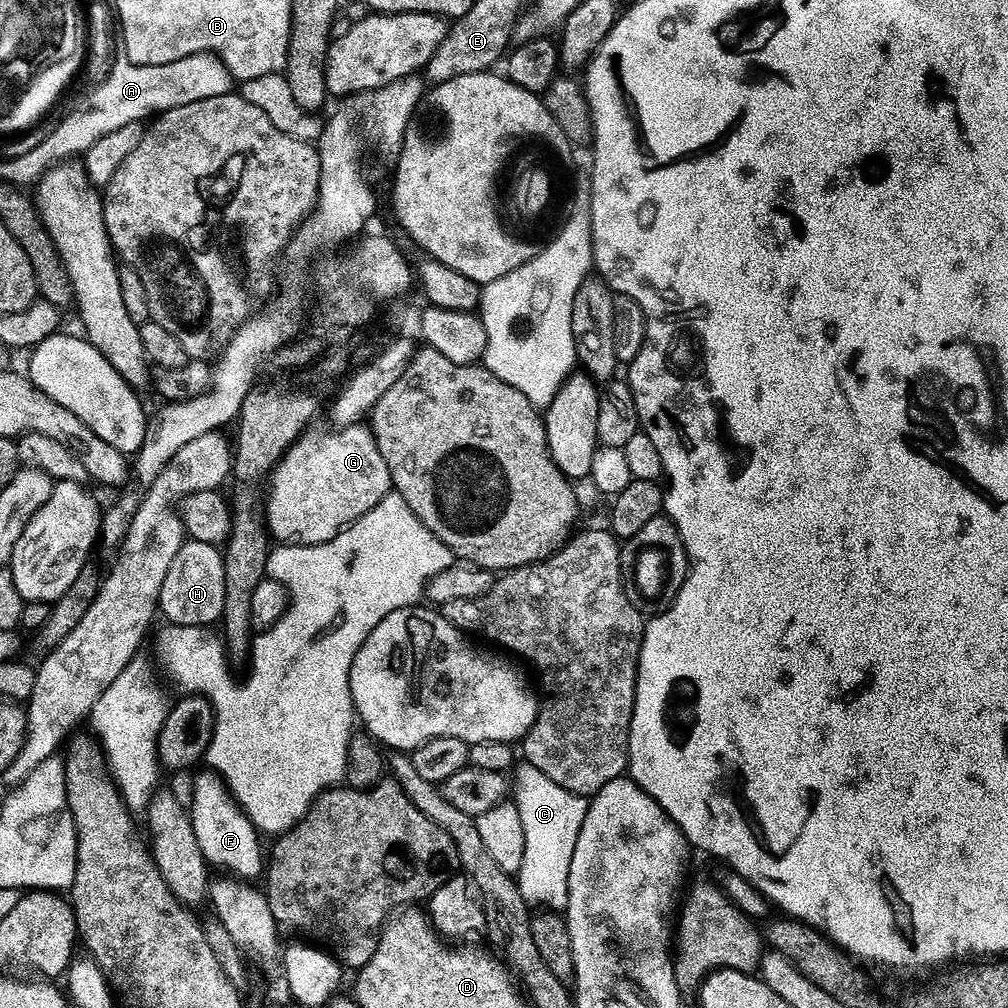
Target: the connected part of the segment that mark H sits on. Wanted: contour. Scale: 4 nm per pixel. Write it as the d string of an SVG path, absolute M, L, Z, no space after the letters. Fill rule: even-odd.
M187 539L174 556L162 583L159 611L176 625L209 627L223 617L225 608L225 564L217 545Z

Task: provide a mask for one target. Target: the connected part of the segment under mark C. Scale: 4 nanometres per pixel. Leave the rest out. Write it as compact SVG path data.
M517 763L515 772L514 803L526 834L526 850L518 873L522 898L529 906L540 904L536 906L544 910L563 909L568 902L570 854L574 854L574 842L578 842L578 830L582 830L588 800L570 790L562 790L558 782L550 782L550 778L533 764Z

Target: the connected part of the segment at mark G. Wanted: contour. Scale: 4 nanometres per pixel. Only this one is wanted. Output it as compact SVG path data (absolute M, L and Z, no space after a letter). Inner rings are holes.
M359 422L333 432L333 436L326 437L320 448L314 449L308 457L300 457L308 448L306 441L296 441L285 452L283 463L271 473L272 489L266 492L266 527L277 541L285 544L326 542L331 536L336 536L343 528L354 523L359 516L366 514L366 510L378 506L384 495L393 491L390 470L386 470L386 462L382 462L382 454L372 436L371 427ZM288 478L296 485L290 484L286 487Z

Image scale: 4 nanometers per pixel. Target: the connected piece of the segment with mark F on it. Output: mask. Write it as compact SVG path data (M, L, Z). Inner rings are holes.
M208 768L201 770L192 782L192 798L188 801L191 826L199 849L211 867L226 868L225 871L239 879L254 880L264 870L264 850L258 842L260 834L231 796L223 777Z

